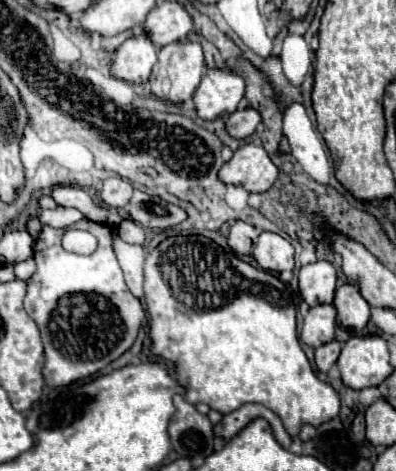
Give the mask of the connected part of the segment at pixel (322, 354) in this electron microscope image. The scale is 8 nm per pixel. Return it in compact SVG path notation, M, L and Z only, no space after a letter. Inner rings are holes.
M331 341L327 345L321 345L315 349L315 365L321 373L327 373L335 363L337 357L341 353L341 343L339 341Z

